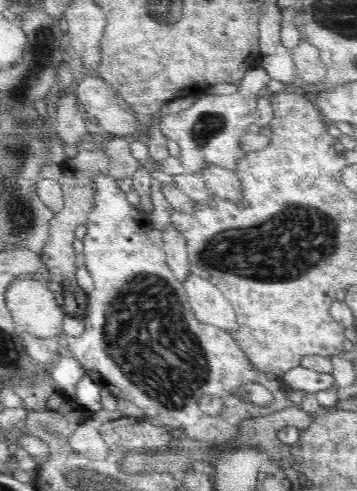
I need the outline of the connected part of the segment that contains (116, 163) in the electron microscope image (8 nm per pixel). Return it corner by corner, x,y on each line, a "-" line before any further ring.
106,137
103,153
108,157
107,172
114,179
130,178
137,172
138,160
131,155
131,138

